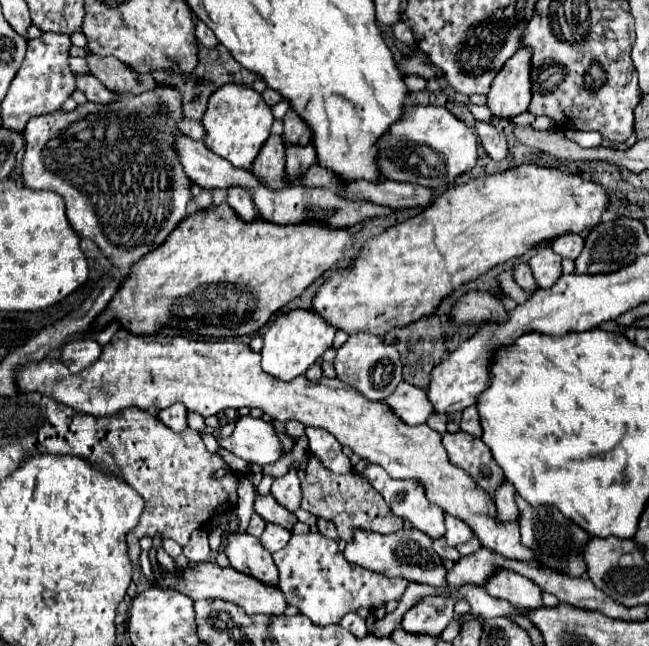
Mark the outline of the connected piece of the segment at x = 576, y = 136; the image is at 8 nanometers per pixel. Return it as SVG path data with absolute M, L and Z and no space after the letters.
M562 130L562 134L576 142L582 148L592 148L592 146L600 146L602 144L602 136L596 132L580 132L580 130Z

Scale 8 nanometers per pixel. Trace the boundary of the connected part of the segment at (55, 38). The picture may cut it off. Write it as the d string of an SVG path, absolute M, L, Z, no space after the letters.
M44 32L40 38L28 42L26 58L12 80L12 86L2 100L2 126L8 130L22 132L26 122L34 116L48 114L58 110L66 98L72 96L76 90L76 74L70 70L70 36L66 34L48 34Z

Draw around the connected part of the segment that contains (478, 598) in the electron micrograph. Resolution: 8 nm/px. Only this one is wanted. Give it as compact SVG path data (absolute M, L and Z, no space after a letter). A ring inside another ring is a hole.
M464 586L464 590L454 590L450 596L466 598L470 602L472 614L480 614L482 618L496 618L496 616L518 616L508 602L492 598L486 590L476 590L476 586Z

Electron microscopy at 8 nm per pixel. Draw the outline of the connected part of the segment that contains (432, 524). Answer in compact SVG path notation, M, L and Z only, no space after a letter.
M368 464L366 470L364 470L364 478L368 478L368 482L374 486L374 490L378 490L382 494L382 498L386 500L386 504L390 506L390 510L398 518L402 518L404 522L412 524L414 528L418 528L420 532L428 534L430 538L442 538L446 534L446 528L444 528L444 510L440 506L432 504L426 498L424 486L418 480L394 480L378 464Z

